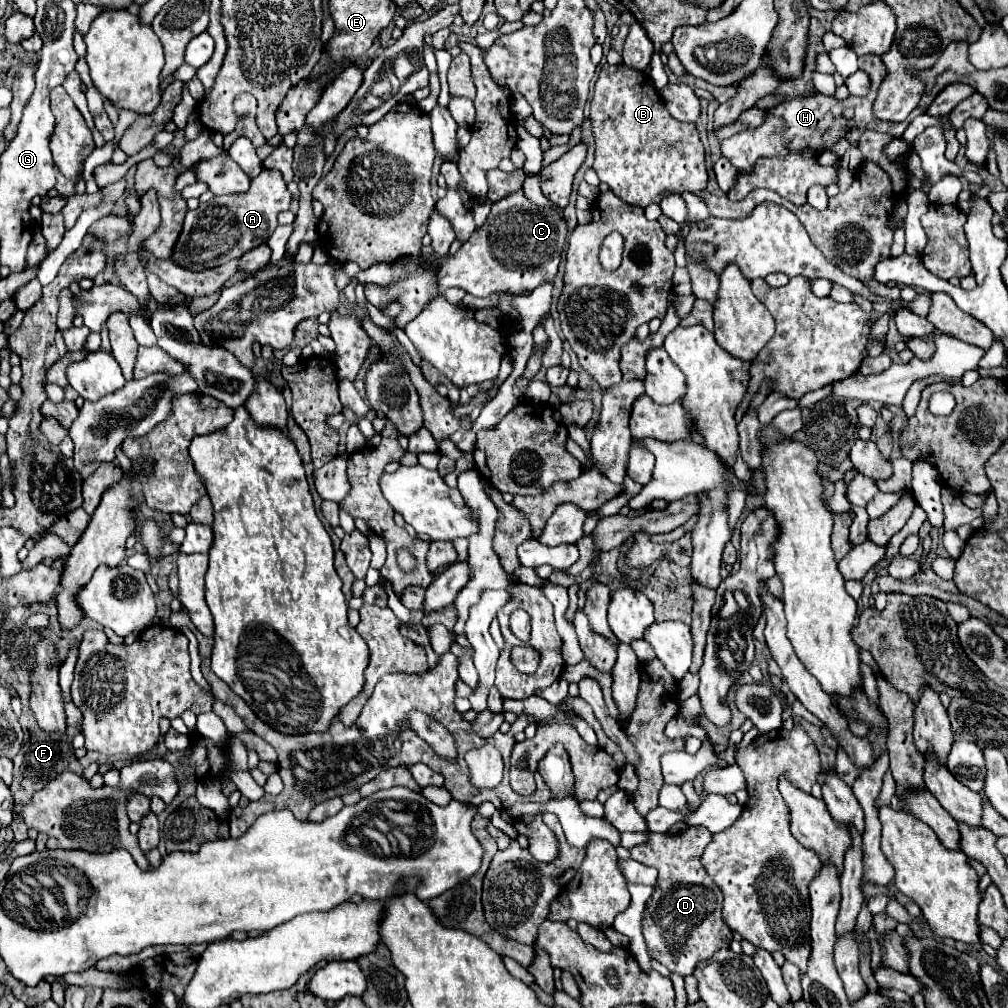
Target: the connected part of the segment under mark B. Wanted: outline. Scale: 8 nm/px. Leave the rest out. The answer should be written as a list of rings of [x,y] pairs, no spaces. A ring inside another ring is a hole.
[[[603,65],[599,79],[595,83],[595,95],[591,101],[591,121],[593,135],[597,143],[593,169],[603,183],[611,187],[611,191],[629,205],[647,207],[651,203],[661,203],[661,199],[677,193],[697,193],[707,187],[707,171],[705,171],[705,151],[699,141],[699,133],[691,123],[679,123],[671,119],[663,99],[657,95],[651,77],[643,71],[629,69],[625,65]]]

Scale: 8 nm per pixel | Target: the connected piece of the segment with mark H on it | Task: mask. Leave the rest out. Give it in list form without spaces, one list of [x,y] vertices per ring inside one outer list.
[[[809,91],[805,95],[789,97],[783,103],[767,109],[765,119],[759,127],[749,127],[747,131],[741,131],[741,133],[725,139],[721,143],[721,153],[739,171],[749,171],[759,157],[785,159],[791,153],[793,155],[811,153],[817,157],[817,155],[829,151],[853,127],[881,131],[881,133],[889,133],[893,137],[901,137],[907,127],[907,121],[905,123],[887,123],[887,121],[873,117],[873,113],[869,113],[869,95],[865,95],[865,97],[849,95],[845,101],[839,101],[835,97],[829,97],[829,95],[823,95],[817,91]]]

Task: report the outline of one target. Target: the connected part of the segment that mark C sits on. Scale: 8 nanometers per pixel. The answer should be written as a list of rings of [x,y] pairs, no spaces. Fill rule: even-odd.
[[[517,191],[493,203],[485,225],[473,231],[455,255],[419,255],[405,257],[397,263],[373,263],[363,271],[357,269],[355,275],[361,285],[375,283],[385,287],[405,279],[411,273],[409,265],[413,265],[417,269],[435,269],[435,285],[439,287],[439,293],[445,293],[449,287],[459,287],[475,297],[503,291],[521,295],[523,291],[533,291],[543,281],[553,281],[565,239],[567,225],[563,221],[563,213],[557,207],[541,209],[525,199],[523,191]]]

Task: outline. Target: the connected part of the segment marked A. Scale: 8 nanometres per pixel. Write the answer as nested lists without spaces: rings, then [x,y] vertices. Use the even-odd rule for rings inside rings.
[[[263,169],[259,177],[251,181],[249,191],[213,197],[207,203],[201,203],[195,211],[189,211],[171,253],[171,261],[189,271],[203,271],[225,265],[231,259],[239,259],[253,247],[267,243],[271,231],[277,227],[277,215],[287,211],[291,203],[291,193],[279,171]]]

